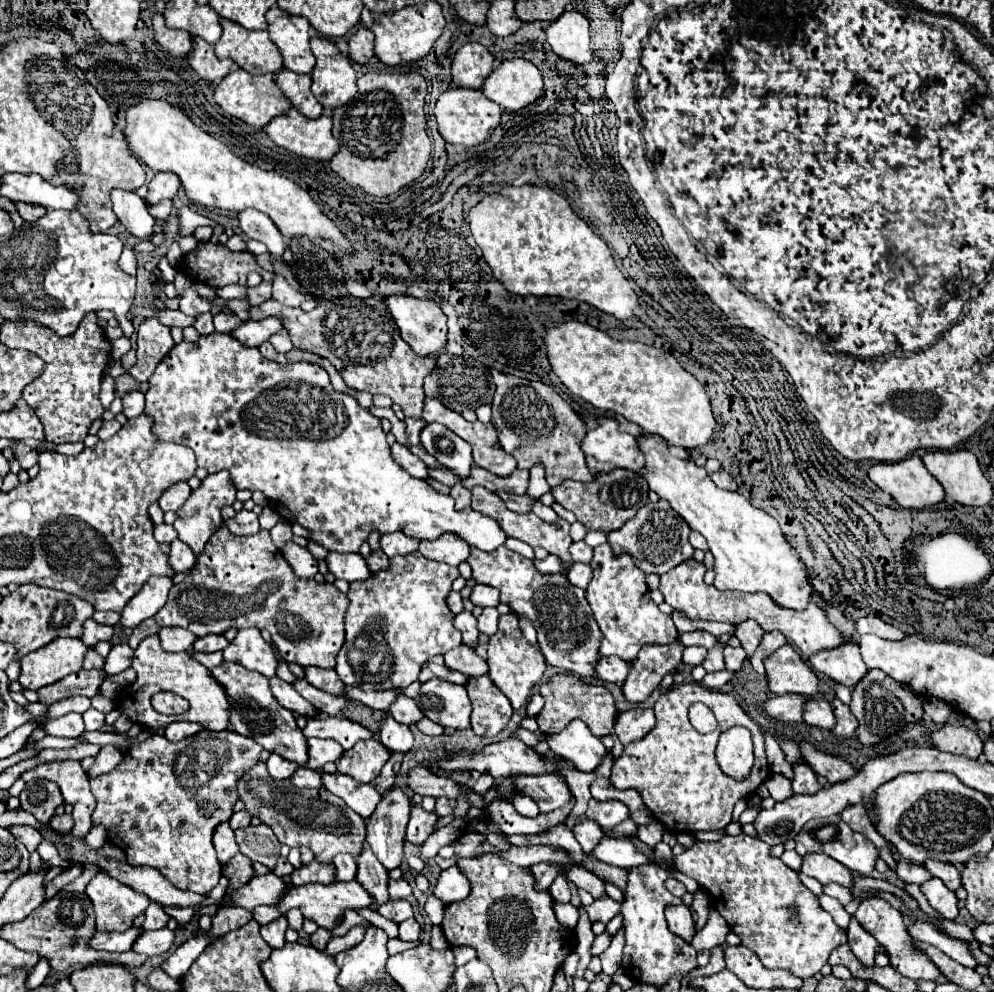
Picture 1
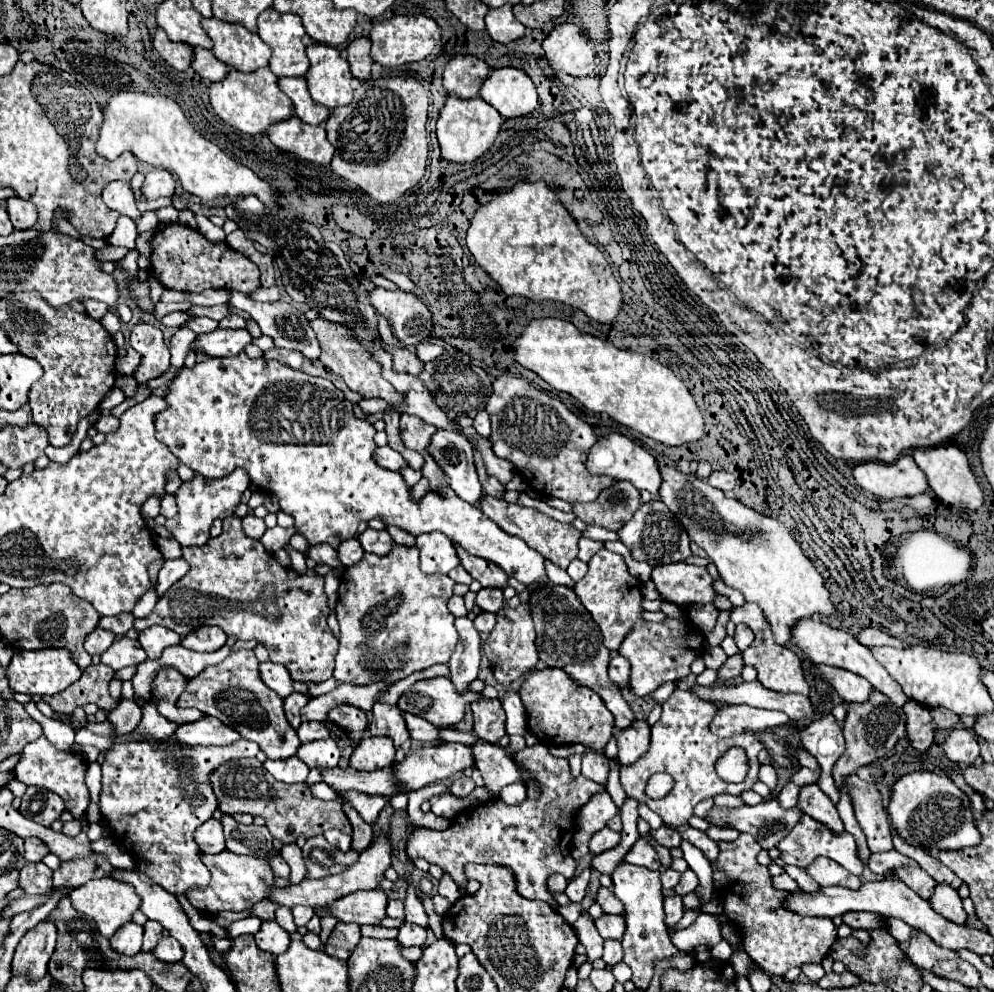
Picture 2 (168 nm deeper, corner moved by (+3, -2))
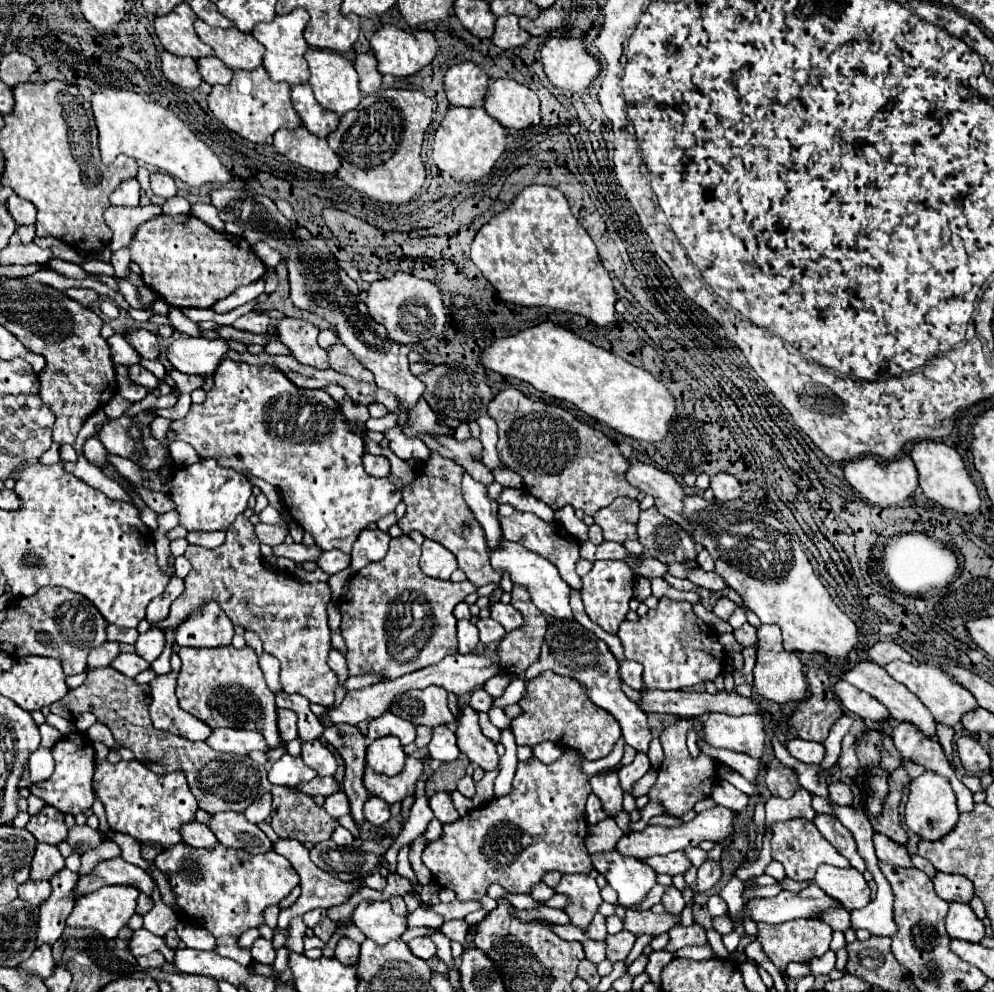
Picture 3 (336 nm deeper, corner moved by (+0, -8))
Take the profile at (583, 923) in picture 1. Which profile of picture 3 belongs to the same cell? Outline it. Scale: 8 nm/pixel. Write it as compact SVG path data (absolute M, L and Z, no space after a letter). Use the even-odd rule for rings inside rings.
M536 883L532 889L530 889L530 897L536 899L536 901L548 901L550 897L554 895L554 891L550 887L546 887L546 883Z

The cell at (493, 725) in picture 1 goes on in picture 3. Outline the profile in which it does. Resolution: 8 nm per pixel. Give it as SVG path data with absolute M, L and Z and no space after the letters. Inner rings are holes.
M480 713L480 729L482 729L482 733L484 733L488 739L492 739L494 743L500 741L500 729L490 723L490 719L488 719L486 713Z

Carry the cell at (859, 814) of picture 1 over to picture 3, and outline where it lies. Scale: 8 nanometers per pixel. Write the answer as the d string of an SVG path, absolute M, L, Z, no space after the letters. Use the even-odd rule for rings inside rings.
M790 739L786 743L786 749L794 759L802 763L822 763L824 753L826 753L824 745L814 743L814 741L802 741L802 739Z

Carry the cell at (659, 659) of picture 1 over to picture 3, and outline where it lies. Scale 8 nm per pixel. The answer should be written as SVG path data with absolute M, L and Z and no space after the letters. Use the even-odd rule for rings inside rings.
M660 597L658 607L650 609L646 617L640 617L634 623L624 621L618 637L624 645L626 659L644 665L646 689L688 689L696 683L712 681L724 669L726 655L718 641L718 633L702 619L698 627L692 605L686 601L670 601L668 597Z

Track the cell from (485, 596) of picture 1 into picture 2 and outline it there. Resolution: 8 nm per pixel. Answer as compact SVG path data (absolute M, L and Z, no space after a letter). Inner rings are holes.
M481 589L477 593L477 607L489 613L497 613L503 609L503 591L501 589Z

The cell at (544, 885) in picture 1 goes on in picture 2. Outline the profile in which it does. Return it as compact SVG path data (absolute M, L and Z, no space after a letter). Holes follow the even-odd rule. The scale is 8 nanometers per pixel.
M537 743L533 747L527 747L523 751L519 751L515 755L515 761L527 769L531 773L533 779L539 781L539 789L531 783L527 783L527 799L521 805L505 805L503 801L487 801L483 805L467 807L459 813L459 819L451 821L451 827L445 831L433 831L427 827L415 827L409 835L407 835L407 855L411 859L423 857L429 863L437 863L441 869L449 871L449 875L455 879L455 883L459 887L463 887L467 883L465 875L463 875L463 865L465 863L489 863L489 865L509 865L515 871L515 879L517 879L517 891L525 897L525 899L541 899L547 901L555 911L559 909L559 903L555 901L555 897L549 893L547 889L547 877L551 877L553 873L565 875L567 879L573 877L575 873L575 859L571 857L571 839L575 833L575 815L581 809L581 805L585 805L585 801L595 793L595 791L603 791L605 785L599 785L595 781L589 781L585 777L577 777L573 779L569 775L569 763L567 759L561 757L553 757L549 753L549 749L543 743Z

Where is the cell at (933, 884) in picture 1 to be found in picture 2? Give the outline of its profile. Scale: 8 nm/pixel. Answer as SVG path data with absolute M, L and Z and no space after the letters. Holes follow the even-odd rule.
M937 883L929 903L931 903L931 909L935 909L939 915L943 915L953 923L965 923L967 919L967 913L963 911L963 905L961 905L961 897L949 885Z

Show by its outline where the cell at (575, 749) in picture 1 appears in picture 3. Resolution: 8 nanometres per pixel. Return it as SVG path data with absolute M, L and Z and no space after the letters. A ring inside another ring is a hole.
M610 773L606 777L594 775L594 777L590 777L590 785L592 785L592 791L598 795L598 799L602 801L602 807L608 813L608 817L616 817L616 813L624 809L622 807L624 791L618 783L616 773Z

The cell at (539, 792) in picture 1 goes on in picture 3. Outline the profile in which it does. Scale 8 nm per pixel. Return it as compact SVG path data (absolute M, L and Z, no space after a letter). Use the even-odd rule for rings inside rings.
M464 705L460 717L456 719L456 737L460 751L476 765L480 765L484 771L494 771L498 765L498 753L496 743L486 739L478 727L478 713Z

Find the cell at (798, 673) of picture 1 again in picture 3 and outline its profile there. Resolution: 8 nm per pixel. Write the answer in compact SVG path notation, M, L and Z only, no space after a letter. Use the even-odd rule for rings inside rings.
M762 625L758 629L758 653L756 653L756 667L754 667L754 687L756 693L764 699L774 703L788 703L788 701L802 701L806 695L806 679L804 667L796 653L788 653L782 647L782 635L776 625Z

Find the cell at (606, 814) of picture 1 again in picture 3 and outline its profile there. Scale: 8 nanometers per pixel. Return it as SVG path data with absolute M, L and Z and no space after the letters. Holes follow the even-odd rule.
M590 793L588 801L586 801L586 821L588 821L588 825L594 825L594 823L598 823L602 819L606 819L606 813L604 813L604 809L600 805L600 799L594 793Z

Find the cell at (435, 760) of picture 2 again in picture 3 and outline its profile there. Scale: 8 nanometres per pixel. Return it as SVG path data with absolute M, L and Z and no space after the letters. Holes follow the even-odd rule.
M408 757L404 771L394 777L378 775L376 771L370 771L370 767L366 767L364 787L368 789L370 795L376 795L386 803L400 803L406 797L406 793L414 793L414 785L420 773L422 773L422 761L414 757Z

